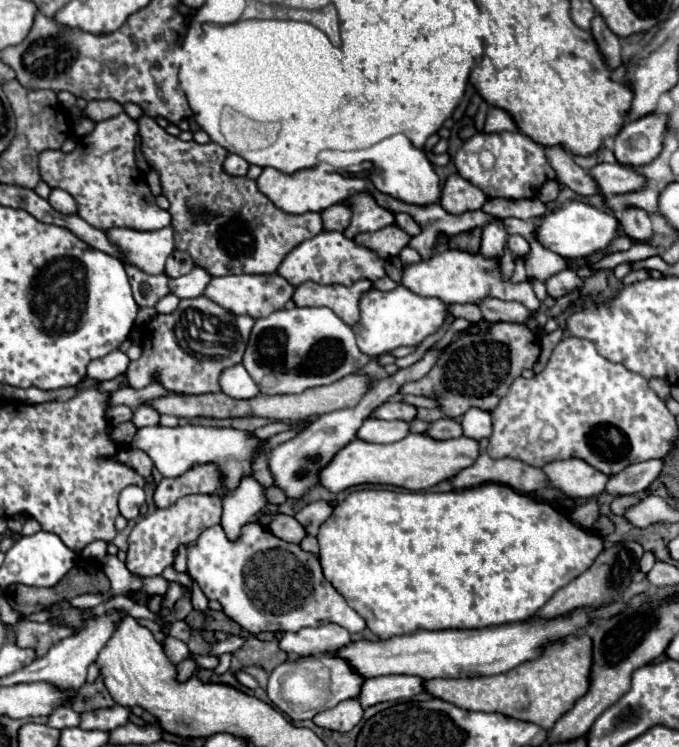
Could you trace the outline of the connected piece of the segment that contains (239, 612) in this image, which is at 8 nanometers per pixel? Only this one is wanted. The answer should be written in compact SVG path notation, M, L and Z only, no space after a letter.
M247 524L243 528L243 536L237 542L229 542L221 526L207 528L197 544L187 550L187 564L189 574L195 582L199 582L199 588L207 590L209 598L215 596L215 600L221 604L223 612L235 620L243 630L251 634L259 632L297 632L305 626L319 626L327 622L335 622L343 628L347 628L351 634L365 630L365 620L347 606L343 596L327 584L317 556L303 552L297 544L287 544L279 538L275 538L265 526L261 524Z

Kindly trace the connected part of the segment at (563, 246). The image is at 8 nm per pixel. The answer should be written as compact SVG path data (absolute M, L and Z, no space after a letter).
M573 200L559 208L557 212L549 212L543 216L543 224L537 230L537 240L553 250L555 254L563 258L585 258L591 254L605 254L609 250L609 244L621 236L621 224L617 222L615 216L589 206L585 202Z

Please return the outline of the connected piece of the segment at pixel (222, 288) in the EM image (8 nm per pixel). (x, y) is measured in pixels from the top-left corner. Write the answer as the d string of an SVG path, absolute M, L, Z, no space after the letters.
M279 274L221 276L221 278L211 278L209 286L205 288L205 296L211 298L213 302L217 302L219 306L223 306L235 314L249 314L251 318L263 318L263 316L269 316L271 312L283 308L291 300L293 292L295 292L295 288Z

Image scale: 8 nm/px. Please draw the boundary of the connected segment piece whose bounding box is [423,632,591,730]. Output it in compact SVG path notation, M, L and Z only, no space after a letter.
M583 632L583 636L575 636L575 640L567 640L567 644L555 644L555 648L547 648L547 652L539 656L539 660L529 660L527 664L519 664L509 672L463 680L435 678L425 680L423 688L427 694L451 702L463 710L497 712L551 730L557 718L563 712L567 712L573 706L573 702L587 692L589 668L591 668L591 638Z

